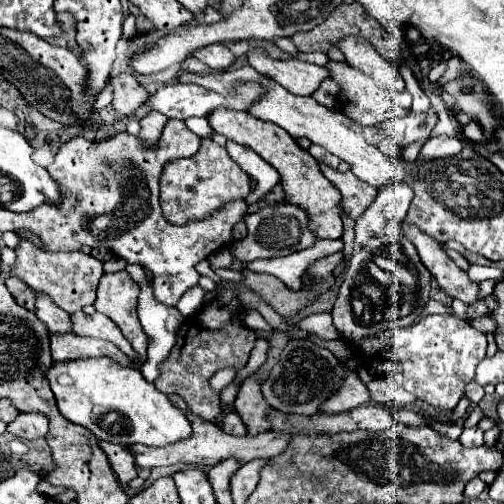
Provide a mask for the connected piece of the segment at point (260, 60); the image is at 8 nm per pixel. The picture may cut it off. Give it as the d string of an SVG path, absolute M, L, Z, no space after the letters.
M250 49L248 61L258 73L272 77L286 91L290 91L294 95L302 95L302 97L312 95L318 89L318 85L328 77L326 67L306 63L296 57L286 59L286 61L274 61L274 59L266 57L260 49Z

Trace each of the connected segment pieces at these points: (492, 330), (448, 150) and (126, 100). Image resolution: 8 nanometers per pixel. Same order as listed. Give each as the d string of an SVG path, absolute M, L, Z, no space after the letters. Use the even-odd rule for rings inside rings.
M484 315L484 317L480 317L480 319L472 319L470 325L472 325L474 329L482 331L484 335L488 335L488 333L490 333L490 335L496 335L496 321L494 321L492 315Z
M436 135L432 137L420 151L420 159L428 161L428 159L442 159L442 157L452 157L458 155L462 149L462 141L458 137L450 137L450 135Z
M118 73L110 81L114 85L112 105L118 113L134 115L146 103L146 97L148 97L146 89L130 73Z

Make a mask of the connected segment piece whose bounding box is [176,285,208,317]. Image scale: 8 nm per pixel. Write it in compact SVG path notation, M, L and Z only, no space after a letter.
M194 285L192 289L188 289L182 297L180 297L180 301L178 301L178 311L184 315L184 317L188 317L188 315L192 315L202 303L204 303L204 297L206 297L206 293L208 291L204 291L200 285Z

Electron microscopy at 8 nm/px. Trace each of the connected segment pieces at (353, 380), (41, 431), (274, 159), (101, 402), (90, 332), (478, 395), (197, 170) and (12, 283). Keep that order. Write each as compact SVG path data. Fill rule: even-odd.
M350 369L350 377L346 377L346 381L342 381L342 389L338 389L338 393L332 393L322 403L322 409L318 413L338 415L338 413L350 411L354 407L360 407L360 405L364 405L368 401L370 401L370 395L368 395L366 385L356 375L356 371Z
M20 413L8 423L8 433L18 439L38 439L48 433L48 419L42 413Z
M216 109L208 117L208 123L216 133L226 135L226 139L232 139L240 145L246 145L258 151L264 157L264 161L268 161L280 173L280 183L284 187L286 201L306 209L310 217L310 231L318 239L340 239L342 237L342 217L340 217L342 197L338 195L338 189L334 189L334 185L322 175L318 161L314 161L314 157L308 151L300 149L296 141L282 127L250 117L250 113L228 111L228 109Z
M108 357L56 363L46 377L56 395L60 413L68 421L90 429L102 441L112 441L118 445L142 443L148 447L164 447L178 443L192 433L186 411L176 407L170 401L170 395L158 391L156 385L146 381L140 371L122 367ZM108 413L114 413L116 421L104 429L102 419Z
M78 311L78 313L72 315L72 323L74 323L74 331L78 335L110 341L120 351L124 351L128 357L132 357L132 359L138 357L138 353L132 349L132 345L128 343L128 339L122 335L122 331L118 329L118 325L112 319L108 319L106 315L100 315L100 313L86 315L84 311Z
M472 381L472 383L466 385L466 389L464 389L464 397L470 399L470 403L480 403L480 399L484 397L484 387L478 385L476 381Z
M202 139L194 157L178 159L165 165L160 179L160 205L164 217L174 225L184 225L192 219L206 219L224 203L244 199L250 193L248 175L238 169L224 147L218 147L212 139Z
M12 275L6 285L8 285L10 293L14 295L14 299L18 301L18 305L22 305L22 307L26 307L26 309L30 309L30 311L36 309L36 293L34 293L26 283L22 283L20 277L14 277L14 275Z

